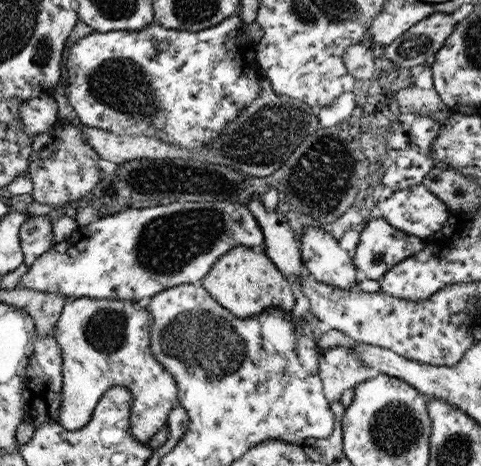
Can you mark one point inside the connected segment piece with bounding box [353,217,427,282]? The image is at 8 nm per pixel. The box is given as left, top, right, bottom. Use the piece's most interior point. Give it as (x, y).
(381, 246)

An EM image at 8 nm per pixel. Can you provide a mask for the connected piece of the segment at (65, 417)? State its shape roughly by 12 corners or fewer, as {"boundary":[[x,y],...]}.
{"boundary":[[71,299],[57,320],[60,426],[114,385],[142,444],[179,404],[134,300]]}

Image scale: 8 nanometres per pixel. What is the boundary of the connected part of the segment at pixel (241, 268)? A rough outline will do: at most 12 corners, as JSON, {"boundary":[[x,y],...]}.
{"boundary":[[236,247],[203,286],[241,319],[292,313],[295,287],[268,255]]}

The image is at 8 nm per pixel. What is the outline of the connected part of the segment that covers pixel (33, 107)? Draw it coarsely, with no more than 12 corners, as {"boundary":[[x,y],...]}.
{"boundary":[[52,96],[24,101],[19,121],[34,138],[57,120]]}

